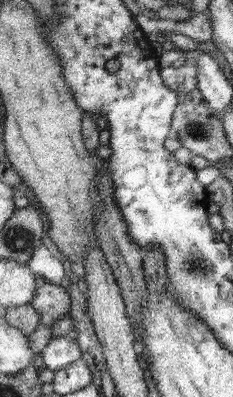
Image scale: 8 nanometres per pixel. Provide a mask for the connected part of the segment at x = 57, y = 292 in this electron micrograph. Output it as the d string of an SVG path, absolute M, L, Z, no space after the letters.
M45 282L36 287L35 298L30 303L40 315L40 323L51 326L69 314L71 296L62 285Z

